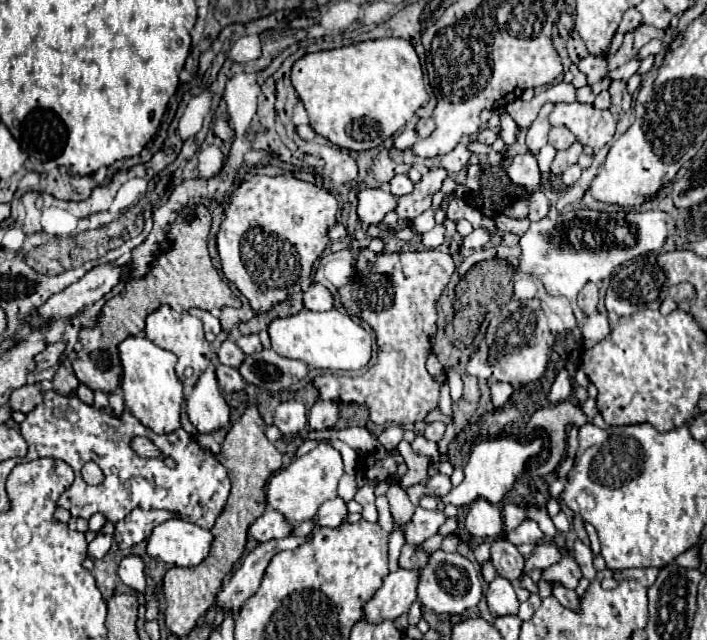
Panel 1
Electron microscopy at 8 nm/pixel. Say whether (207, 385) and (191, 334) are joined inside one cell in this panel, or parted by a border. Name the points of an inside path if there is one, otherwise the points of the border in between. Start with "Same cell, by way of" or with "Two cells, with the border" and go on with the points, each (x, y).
Two cells, with the border (188, 392), (192, 390), (192, 388), (197, 384), (199, 377), (201, 377), (201, 375), (208, 368), (210, 368), (210, 366), (213, 365)

